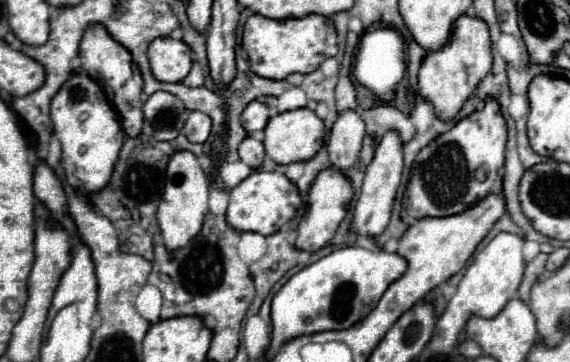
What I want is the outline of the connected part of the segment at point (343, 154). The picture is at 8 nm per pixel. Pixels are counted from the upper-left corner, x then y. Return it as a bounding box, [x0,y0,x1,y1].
[328,110,366,172]

